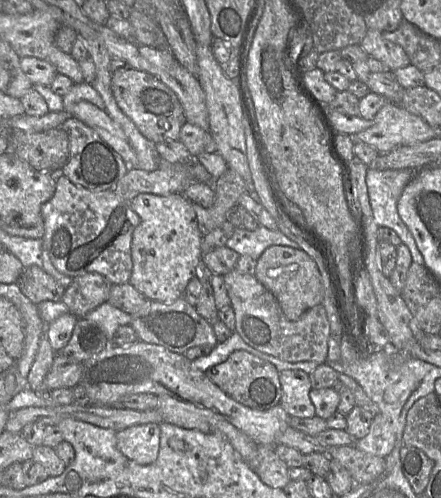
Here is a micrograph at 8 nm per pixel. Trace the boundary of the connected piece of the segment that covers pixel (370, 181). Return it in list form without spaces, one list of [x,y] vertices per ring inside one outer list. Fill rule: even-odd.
[[[369,168],[366,174],[366,185],[373,218],[377,226],[394,230],[410,250],[412,261],[425,265],[413,235],[401,220],[397,210],[397,203],[403,189],[419,170],[422,169],[376,170]]]

